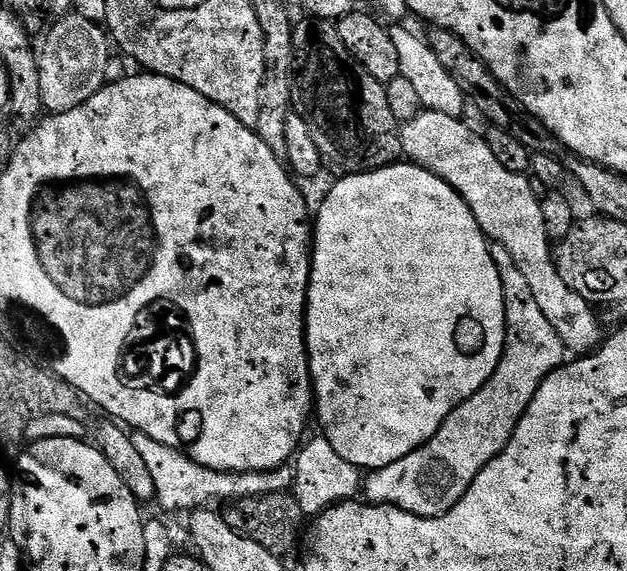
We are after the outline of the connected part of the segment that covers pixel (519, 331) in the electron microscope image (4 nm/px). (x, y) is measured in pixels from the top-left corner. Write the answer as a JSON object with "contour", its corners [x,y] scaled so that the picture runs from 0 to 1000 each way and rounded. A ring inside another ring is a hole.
{"contour":[[[786,426],[780,441],[796,471],[796,485],[802,492],[802,527],[805,529],[805,616],[802,625],[783,667],[777,667],[777,674],[770,674],[770,681],[764,681],[758,695],[738,702],[738,709],[727,713],[719,730],[707,737],[700,758],[687,765],[687,772],[681,772],[649,800],[630,807],[630,814],[617,814],[587,834],[587,879],[635,888],[649,898],[662,898],[668,905],[699,909],[700,904],[711,902],[746,863],[767,823],[783,807],[789,807],[796,793],[802,793],[809,772],[815,772],[828,737],[841,723],[853,688],[860,688],[874,657],[903,634],[904,616],[898,597],[892,583],[885,583],[879,562],[872,562],[871,552],[860,541],[860,532],[853,527],[853,513],[847,513],[847,499],[841,485],[834,485],[828,464],[821,464],[821,450],[815,450],[815,443],[809,443],[809,436],[802,436],[802,429],[794,426]]]}

